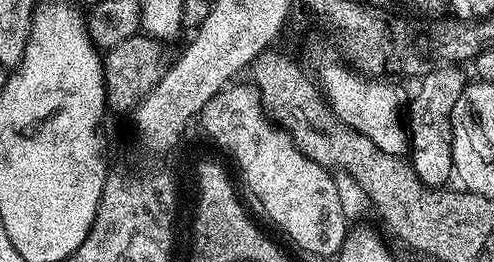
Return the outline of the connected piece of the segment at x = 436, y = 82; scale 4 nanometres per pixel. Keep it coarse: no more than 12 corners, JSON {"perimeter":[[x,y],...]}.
{"perimeter":[[443,64],[408,105],[408,157],[425,185],[454,173],[468,78]]}

